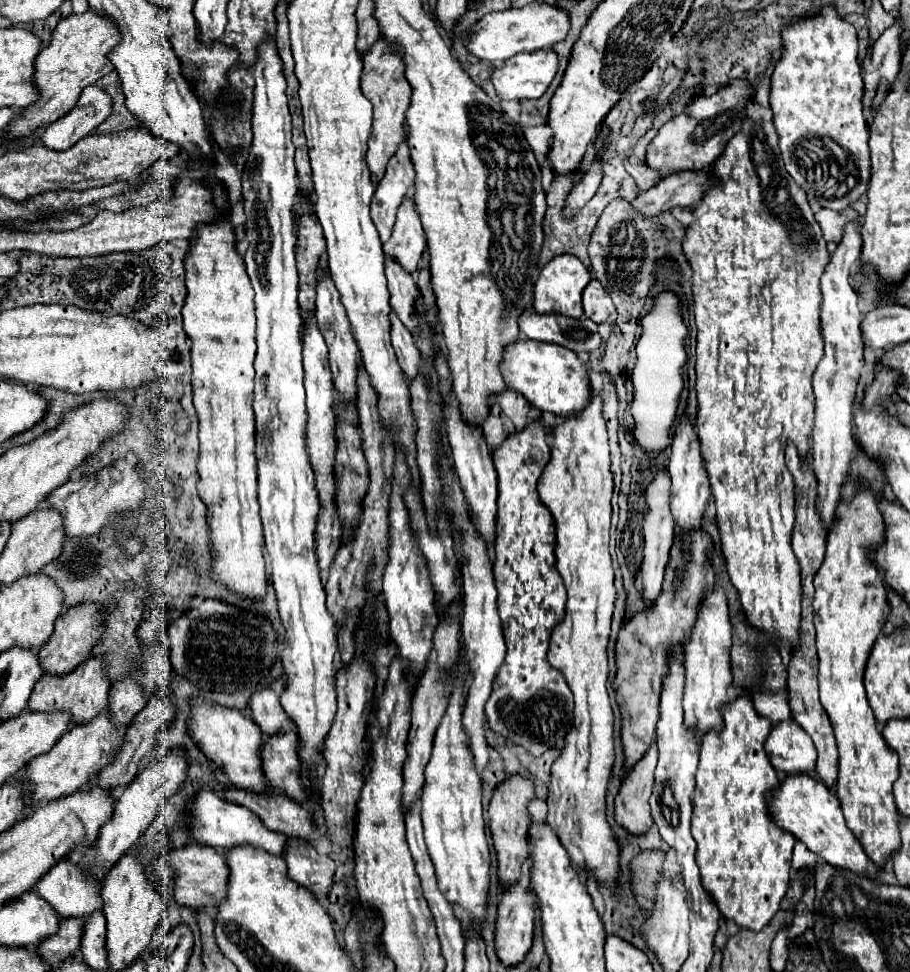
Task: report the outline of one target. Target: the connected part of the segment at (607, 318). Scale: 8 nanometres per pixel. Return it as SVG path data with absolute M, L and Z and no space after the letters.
M592 279L588 283L588 287L584 289L582 303L584 303L584 315L588 319L592 319L594 323L598 323L598 325L610 323L612 325L616 321L616 307L598 279Z

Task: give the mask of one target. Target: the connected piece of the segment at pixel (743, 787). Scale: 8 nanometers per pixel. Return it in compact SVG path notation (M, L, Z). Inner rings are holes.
M748 695L730 701L720 711L724 717L724 727L720 733L704 733L696 771L696 789L692 801L692 837L698 843L696 863L700 867L702 887L708 891L722 917L734 921L740 929L760 931L778 913L780 901L786 895L794 837L776 827L766 811L766 793L780 783L764 751L764 741L772 729L770 719L764 719L756 713Z

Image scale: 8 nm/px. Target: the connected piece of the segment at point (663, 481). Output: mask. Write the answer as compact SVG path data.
M658 469L656 479L652 481L652 485L646 491L646 501L648 501L648 513L644 517L642 523L642 531L644 531L644 561L642 561L642 599L646 603L646 607L652 607L652 603L658 599L658 595L662 593L662 579L664 579L664 569L668 565L670 559L670 547L674 543L674 533L672 533L672 515L670 515L670 505L668 505L668 497L670 497L670 481L668 481L668 473L666 469Z

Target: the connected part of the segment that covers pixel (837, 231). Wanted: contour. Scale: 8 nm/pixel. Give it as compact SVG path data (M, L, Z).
M820 209L816 215L816 221L824 233L826 241L840 241L842 237L842 229L846 225L846 221L858 217L856 211L852 209L842 209L842 211L830 211L830 209Z

